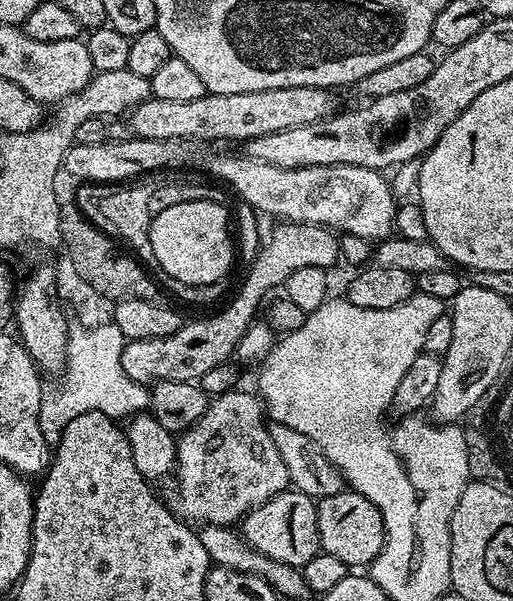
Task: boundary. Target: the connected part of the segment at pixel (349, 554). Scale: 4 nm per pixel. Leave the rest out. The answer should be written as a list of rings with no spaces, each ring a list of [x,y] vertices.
[[[350,488],[318,499],[317,526],[320,551],[329,556],[337,556],[337,560],[341,560],[341,564],[348,568],[370,567],[371,562],[377,560],[387,535],[383,513],[377,504]]]

